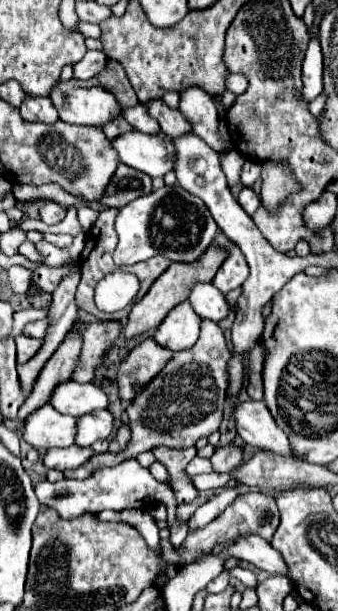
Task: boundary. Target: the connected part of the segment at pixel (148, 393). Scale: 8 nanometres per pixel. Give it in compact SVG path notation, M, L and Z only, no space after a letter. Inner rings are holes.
M209 319L201 321L201 333L197 343L185 351L175 353L155 379L151 379L145 387L137 387L137 395L125 409L125 413L131 417L131 441L127 443L125 451L107 451L99 455L95 453L93 459L85 461L85 465L73 471L65 471L65 477L85 479L101 467L117 465L161 445L173 449L187 449L193 447L201 437L209 437L213 431L219 431L223 419L223 401L229 387L229 359L231 353L225 345L221 327Z

